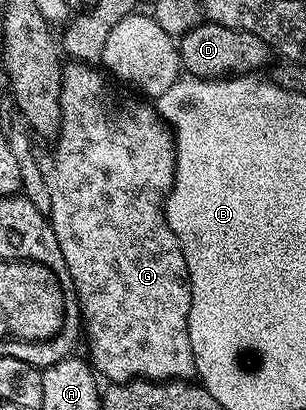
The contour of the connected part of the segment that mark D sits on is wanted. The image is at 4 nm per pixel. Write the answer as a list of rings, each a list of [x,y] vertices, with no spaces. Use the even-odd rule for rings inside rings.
[[[207,20],[183,34],[178,39],[178,45],[183,69],[193,78],[235,78],[238,74],[263,71],[260,69],[269,65],[270,48],[265,42],[258,40],[254,32],[226,28]]]

